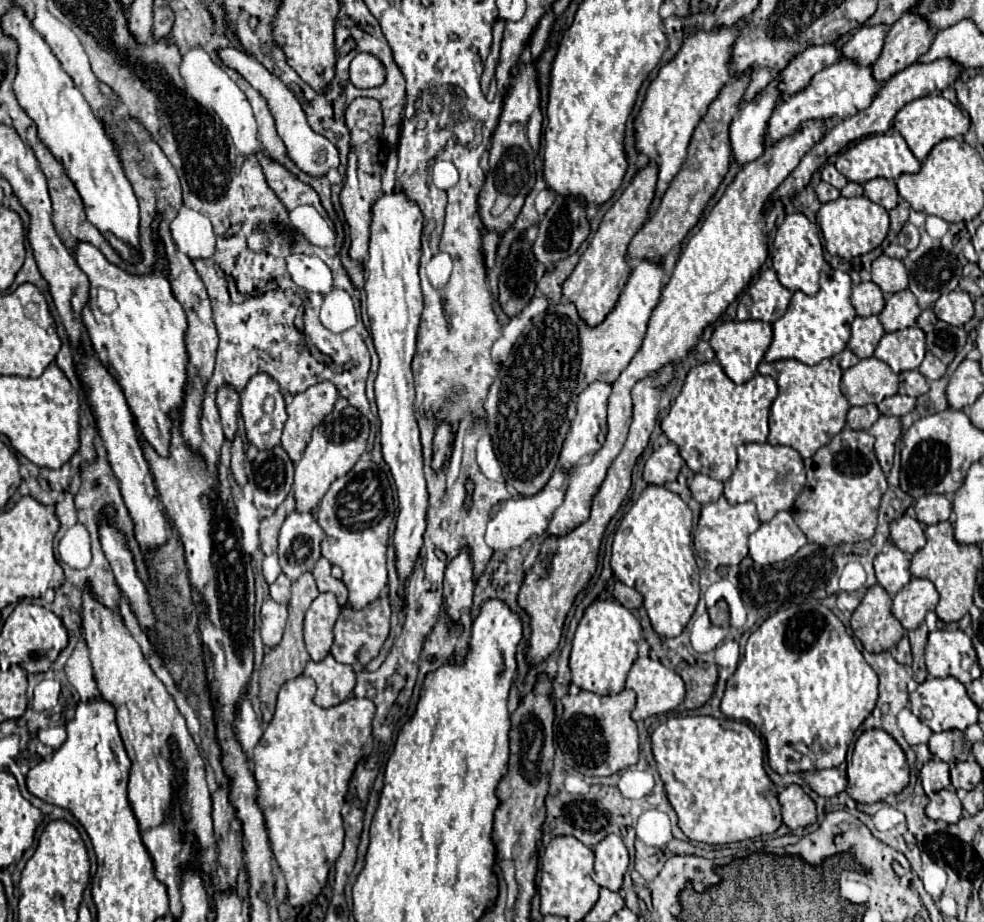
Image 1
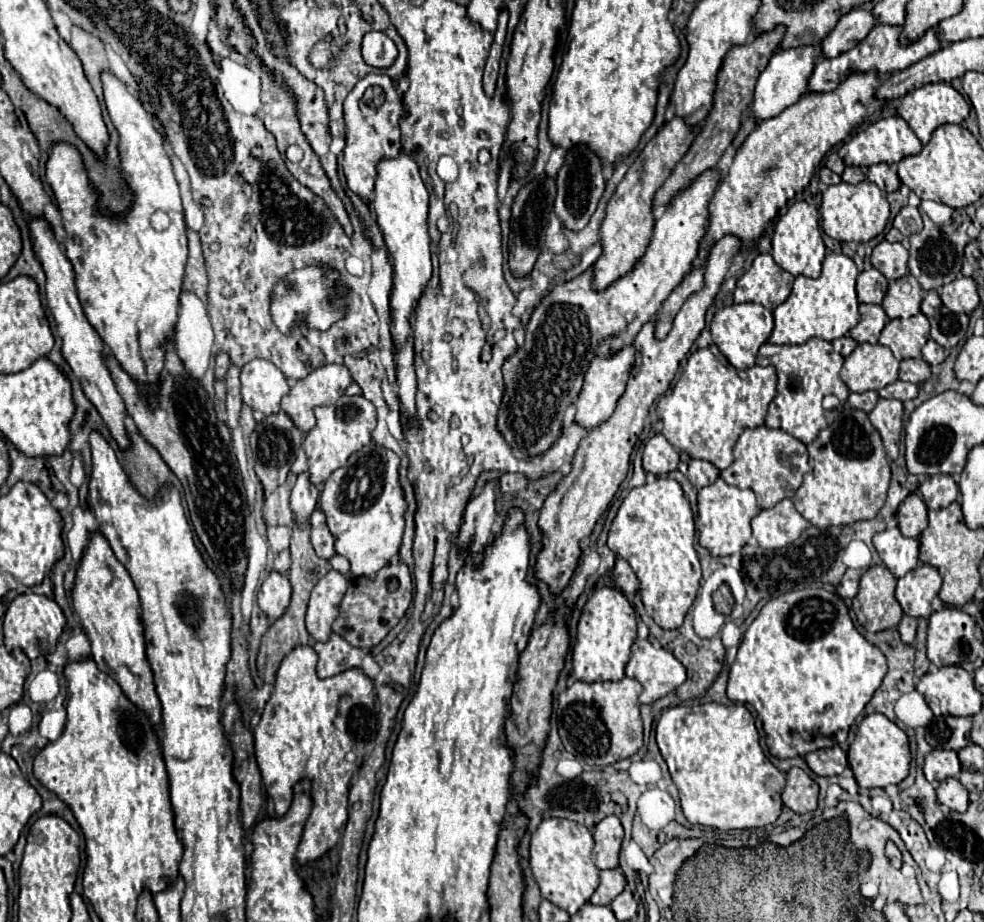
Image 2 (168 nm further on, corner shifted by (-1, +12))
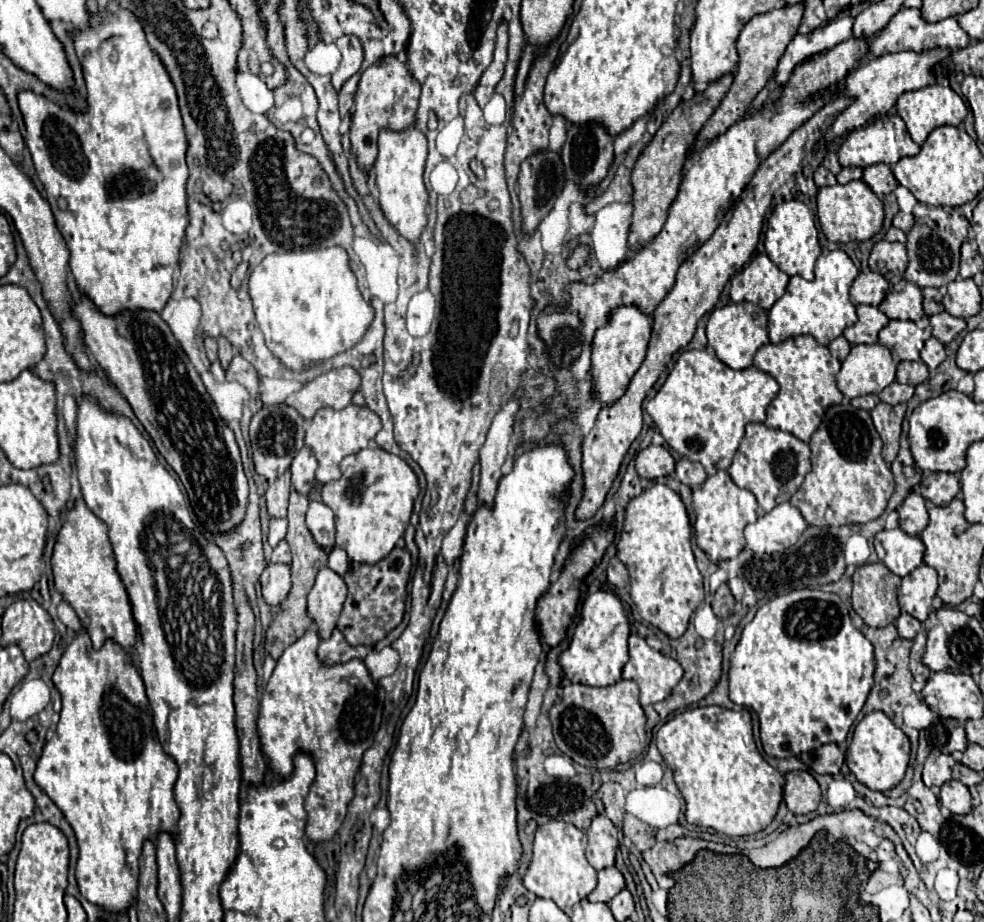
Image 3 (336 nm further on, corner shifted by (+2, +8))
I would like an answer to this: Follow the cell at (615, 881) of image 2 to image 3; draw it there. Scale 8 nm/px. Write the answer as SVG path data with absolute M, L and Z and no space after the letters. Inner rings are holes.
M610 866L598 872L598 886L588 896L588 900L590 902L610 902L624 888L626 888L626 882L624 882L622 872L616 866Z

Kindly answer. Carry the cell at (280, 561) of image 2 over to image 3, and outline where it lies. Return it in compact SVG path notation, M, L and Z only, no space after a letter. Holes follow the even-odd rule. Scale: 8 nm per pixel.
M286 540L278 542L278 546L274 546L272 552L272 562L282 562L282 564L290 564L290 546Z

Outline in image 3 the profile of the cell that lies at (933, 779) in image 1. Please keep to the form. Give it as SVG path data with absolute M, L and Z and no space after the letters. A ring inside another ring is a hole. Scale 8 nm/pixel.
M938 748L931 750L924 762L924 784L926 786L942 786L952 778L952 766L956 760L950 754L942 754Z

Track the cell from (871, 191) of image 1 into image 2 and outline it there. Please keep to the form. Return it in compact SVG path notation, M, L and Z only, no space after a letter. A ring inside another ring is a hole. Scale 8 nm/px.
M875 164L875 166L871 166L867 170L867 178L873 184L877 184L883 192L887 192L887 194L899 190L899 186L901 186L901 180L897 176L895 166L889 166L889 164Z

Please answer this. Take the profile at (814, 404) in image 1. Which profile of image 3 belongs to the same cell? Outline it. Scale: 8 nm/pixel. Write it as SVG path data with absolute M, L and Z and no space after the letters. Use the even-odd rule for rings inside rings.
M810 334L792 336L780 344L762 346L754 356L754 366L774 376L776 382L780 384L778 396L770 402L766 410L764 424L768 428L780 428L804 442L810 442L810 436L820 426L826 408L842 402L842 392L836 386L836 374L840 370L840 362L832 358L826 346L816 344L816 340Z

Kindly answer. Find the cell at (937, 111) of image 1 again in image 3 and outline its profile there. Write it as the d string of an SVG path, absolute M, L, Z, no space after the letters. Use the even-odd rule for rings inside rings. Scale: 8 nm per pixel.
M932 84L932 86L920 88L920 90L904 92L898 98L896 110L898 110L900 118L906 122L906 128L916 144L922 144L926 140L926 136L938 126L944 126L944 124L958 126L966 118L966 112L968 112L962 98L950 86L942 86L942 84Z

